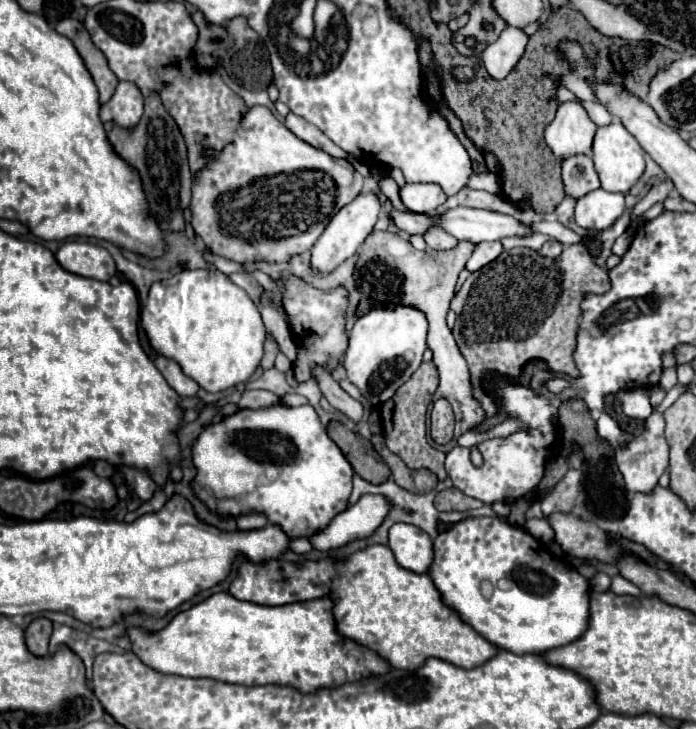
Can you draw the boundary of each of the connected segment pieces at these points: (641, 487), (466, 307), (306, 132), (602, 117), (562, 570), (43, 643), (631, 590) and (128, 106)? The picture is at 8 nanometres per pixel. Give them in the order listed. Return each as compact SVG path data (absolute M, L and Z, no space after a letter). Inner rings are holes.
M655 390L651 394L651 406L653 412L651 416L645 420L643 430L635 436L631 436L629 442L625 442L623 446L615 448L615 458L617 458L617 466L625 478L625 486L627 490L635 490L635 492L651 492L657 486L659 476L667 470L669 466L669 446L665 440L665 420L663 414L659 414L655 408L663 402L665 398L665 390Z
M571 244L563 250L559 260L545 258L531 248L513 248L505 250L497 260L473 272L461 290L451 300L451 310L457 314L457 322L453 326L453 338L469 364L473 392L481 400L487 414L495 416L499 412L499 400L493 394L485 392L485 378L493 378L491 374L499 374L507 380L517 380L521 368L529 360L545 360L553 372L579 376L579 370L573 360L575 352L575 336L581 320L581 302L587 294L603 294L611 288L607 270L599 268L585 244Z
M293 112L285 118L285 126L287 126L295 136L299 136L301 140L309 142L311 146L315 146L315 148L319 148L319 150L325 150L327 154L331 154L331 156L335 156L335 158L345 158L345 156L347 156L347 154L345 154L337 144L333 144L317 126L313 126L311 122L307 122L305 118L301 118L301 116L293 114Z
M583 102L583 106L587 108L589 118L591 118L597 126L607 126L607 124L613 122L613 118L611 118L611 114L607 112L607 108L601 106L599 102Z
M467 518L467 520L457 522L453 528L441 532L441 534L435 538L435 560L433 560L433 564L431 564L429 574L431 574L431 578L433 578L435 586L437 586L437 590L441 592L443 600L447 602L447 606L451 606L453 610L457 610L459 616L461 616L467 624L471 624L479 634L483 634L489 642L493 642L495 646L499 646L499 648L503 648L503 650L511 650L513 654L543 654L543 652L547 652L547 650L565 646L565 644L569 644L569 642L573 642L573 640L577 640L577 638L581 638L583 632L585 632L587 626L589 626L589 580L585 580L571 564L565 564L563 560L551 556L545 548L537 546L537 542L539 542L539 540L535 540L529 532L525 532L525 530L521 530L521 528L517 528L517 526L511 526L511 524L507 524L505 520L499 520L499 518ZM483 580L487 580L487 582L493 584L493 594L491 594L491 598L485 598L485 596L481 594L481 582L483 582ZM505 580L507 580L507 590L501 588L501 582L505 582Z
M35 618L27 628L25 628L25 638L27 646L35 656L47 656L49 654L49 638L51 638L53 624L47 618Z
M619 574L613 578L611 590L613 590L615 594L629 594L629 596L639 596L639 594L641 594L641 590L639 590L635 584L631 584L629 580L625 580L625 578L619 576Z
M119 82L113 98L101 106L103 122L117 122L123 128L131 128L143 114L143 96L133 82Z

